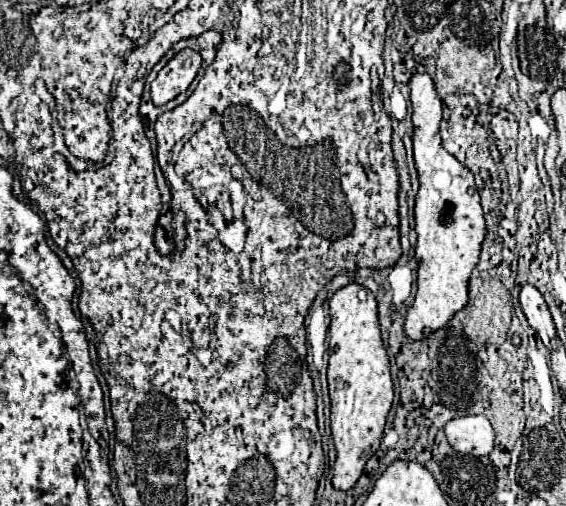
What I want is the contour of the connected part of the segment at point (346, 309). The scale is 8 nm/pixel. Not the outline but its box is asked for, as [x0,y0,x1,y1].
[328,282,394,490]

